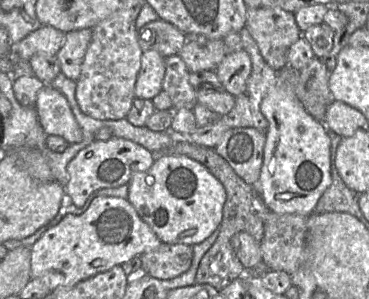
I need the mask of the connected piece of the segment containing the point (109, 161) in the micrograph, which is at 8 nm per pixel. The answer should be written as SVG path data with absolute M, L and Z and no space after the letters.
M125 138L94 140L81 149L67 164L68 181L64 185L65 194L70 197L74 206L81 208L92 193L103 188L128 184L134 173L148 170L155 158L155 154Z

